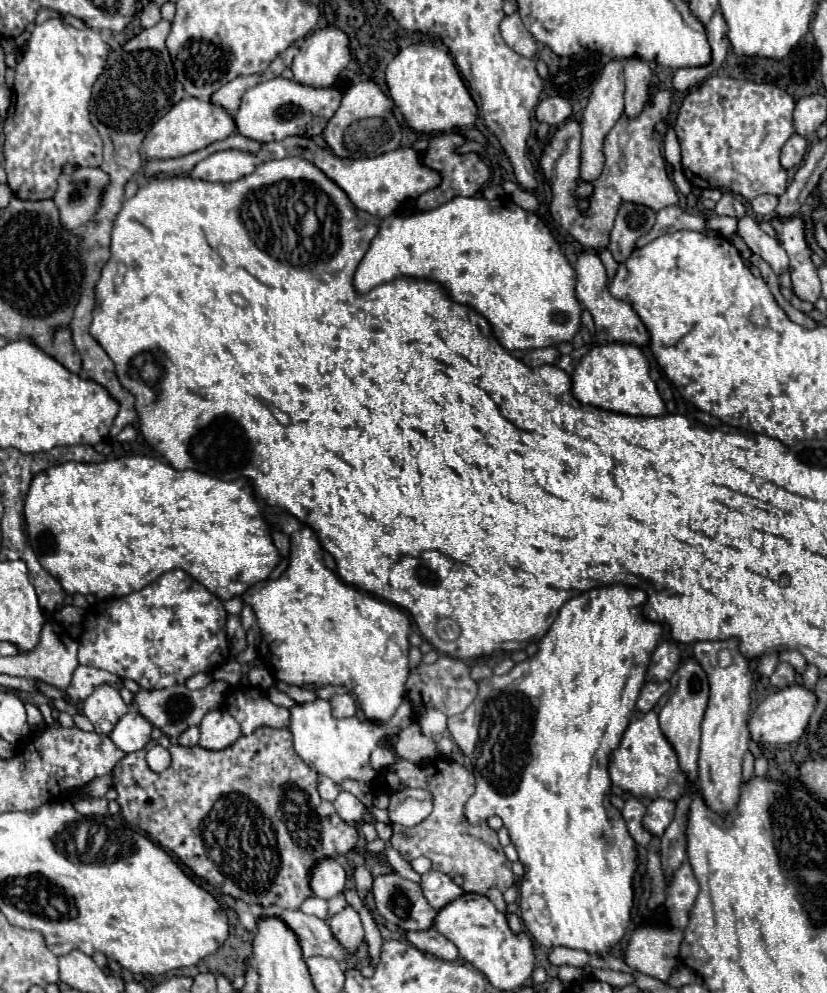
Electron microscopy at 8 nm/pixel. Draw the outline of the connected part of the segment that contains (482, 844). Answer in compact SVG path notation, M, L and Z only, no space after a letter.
M396 754L392 766L382 770L380 776L374 780L374 790L378 794L394 794L408 788L428 790L432 794L434 810L426 820L422 820L412 828L392 824L390 844L402 854L404 860L412 862L418 856L426 856L432 860L434 870L444 872L450 878L462 874L466 880L466 892L486 894L490 888L497 888L500 892L504 892L506 888L516 884L516 876L512 878L512 870L510 870L512 862L504 856L496 832L486 828L484 824L470 826L462 816L464 802L474 794L472 772L468 772L462 764L456 764L446 758L434 758L424 764L414 764Z

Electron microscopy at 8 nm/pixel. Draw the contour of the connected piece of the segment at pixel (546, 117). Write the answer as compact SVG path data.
M552 96L552 98L544 98L538 106L536 106L536 120L538 122L546 122L550 126L558 126L562 124L568 116L572 114L572 106L566 98L562 96Z

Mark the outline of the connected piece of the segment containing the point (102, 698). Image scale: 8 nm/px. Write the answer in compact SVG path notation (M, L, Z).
M110 684L98 686L82 704L82 714L94 724L98 734L110 734L120 716L124 716L128 710L130 706Z

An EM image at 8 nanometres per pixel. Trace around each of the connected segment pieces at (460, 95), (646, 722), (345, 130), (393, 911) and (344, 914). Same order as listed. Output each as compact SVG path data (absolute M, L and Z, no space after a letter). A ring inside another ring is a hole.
M418 42L400 50L386 66L386 84L390 98L402 112L404 120L420 134L448 132L476 120L476 104L462 82L452 56L444 48Z
M648 712L642 718L636 718L630 722L618 748L610 754L608 772L610 772L612 784L632 792L634 796L646 796L652 800L654 798L678 800L686 786L686 778L679 768L676 752L670 746L670 742L664 738L662 730L658 728L656 712ZM670 778L672 778L672 788L670 788Z
M364 80L344 90L342 102L328 120L322 136L338 158L374 158L400 148L400 124L394 116L394 104L376 80Z
M388 872L374 878L372 894L376 910L386 922L402 930L432 928L436 910L424 898L420 884Z
M350 906L330 918L330 930L334 938L342 944L342 948L348 952L348 956L354 956L364 942L364 928L360 916Z

